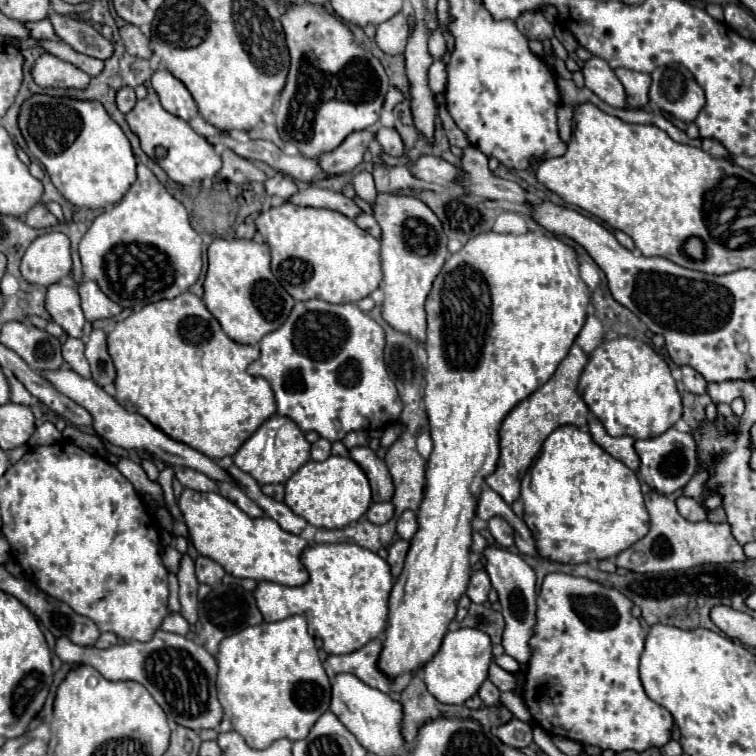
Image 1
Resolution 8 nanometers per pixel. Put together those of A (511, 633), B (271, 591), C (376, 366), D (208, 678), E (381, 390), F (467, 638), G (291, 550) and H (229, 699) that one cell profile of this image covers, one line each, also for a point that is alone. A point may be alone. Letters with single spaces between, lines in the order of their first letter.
A
B
C E
D
F
G
H

